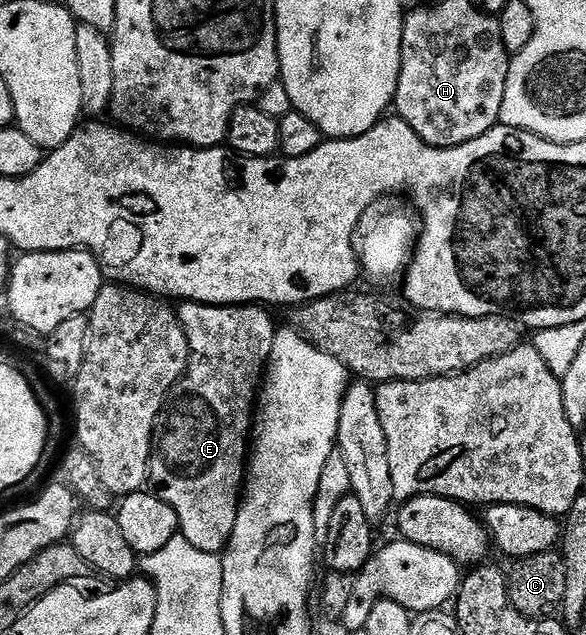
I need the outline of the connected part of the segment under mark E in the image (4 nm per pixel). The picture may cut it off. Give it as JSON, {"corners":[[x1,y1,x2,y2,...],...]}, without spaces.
{"corners":[[182,301,176,311,177,321,187,336,189,367,185,377,174,386,153,435,148,485,157,497,175,508,177,528,187,544,195,544,199,552,220,555,235,528,247,469,247,443,255,421,255,403,263,382,263,371,271,356,275,325,268,314,270,311,261,304,206,306,204,302]]}

